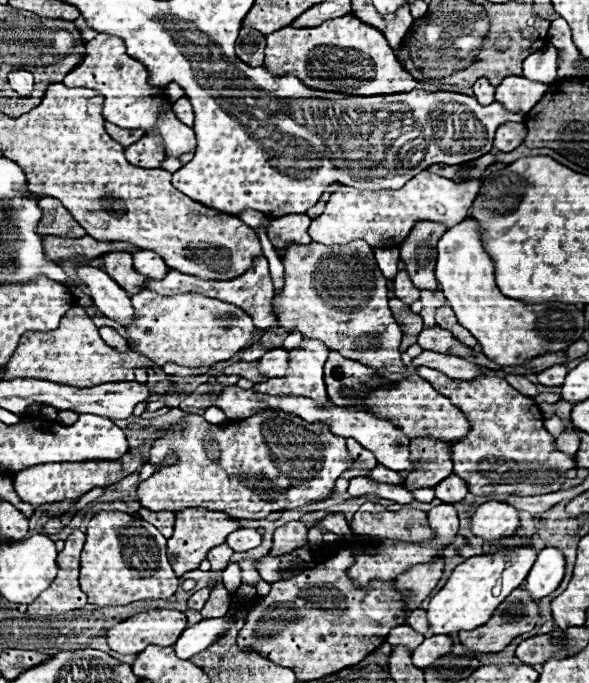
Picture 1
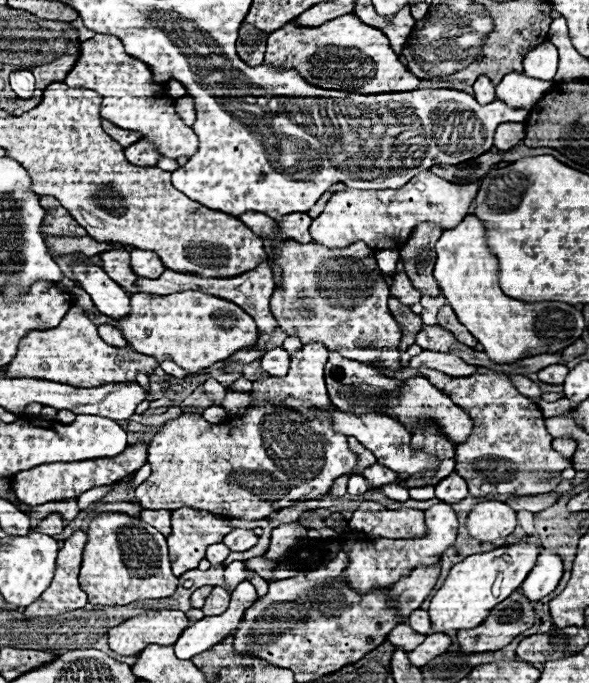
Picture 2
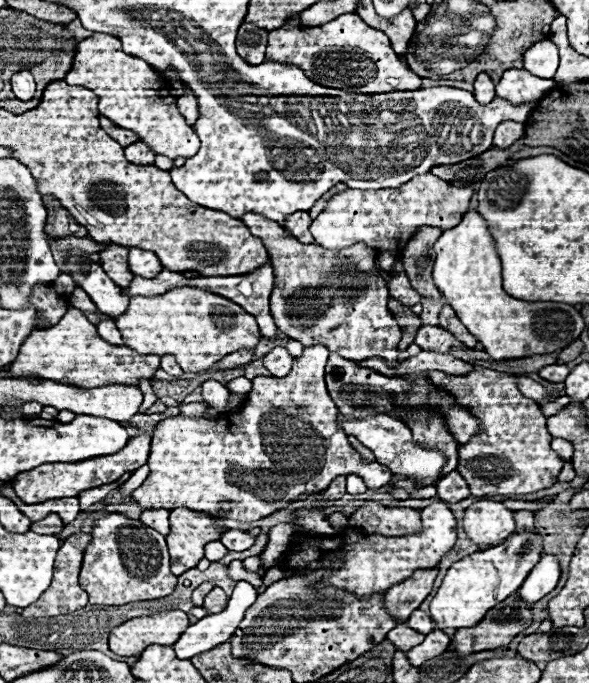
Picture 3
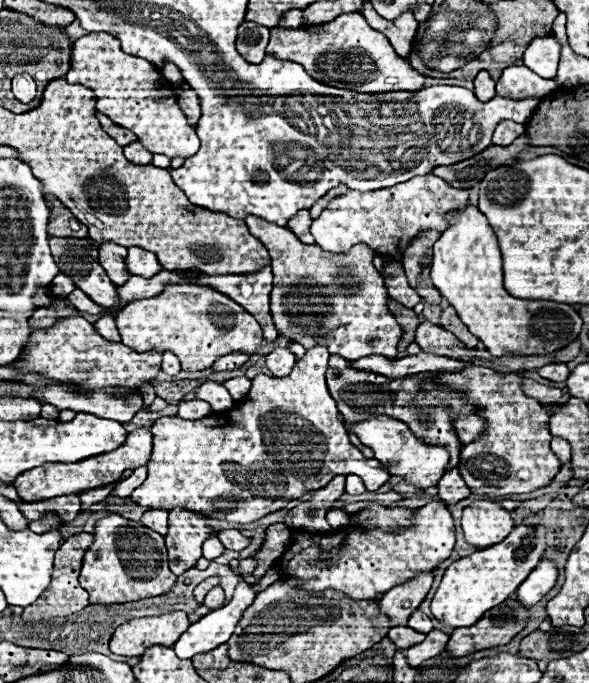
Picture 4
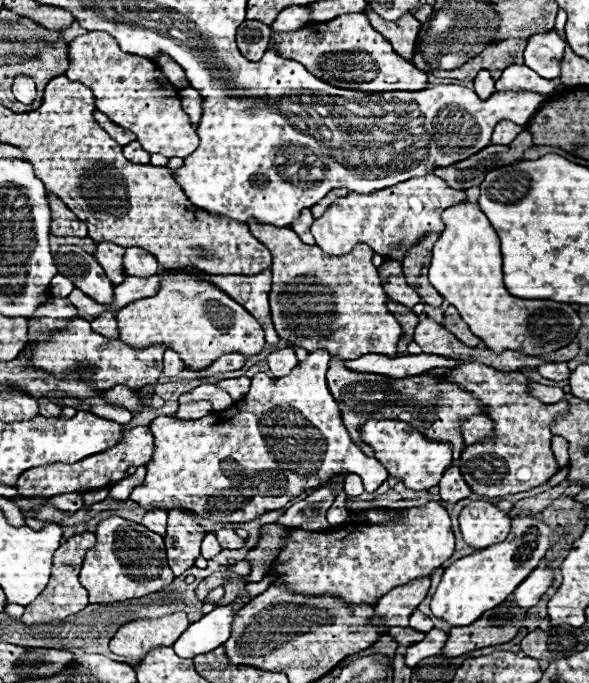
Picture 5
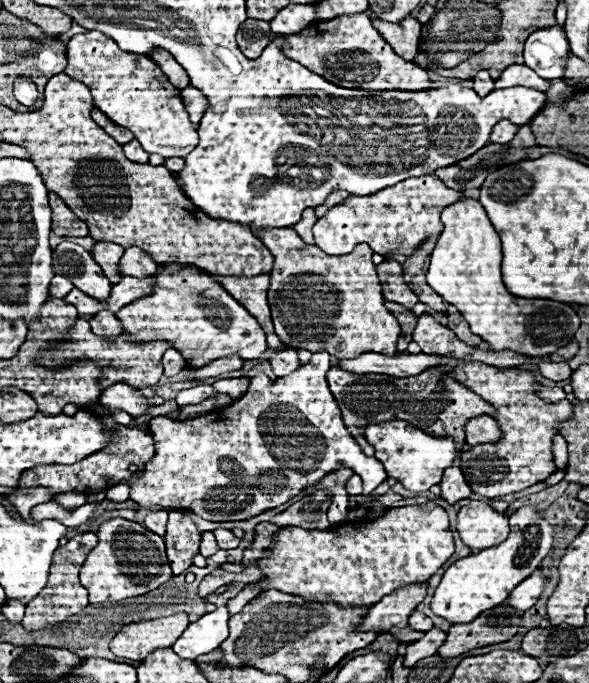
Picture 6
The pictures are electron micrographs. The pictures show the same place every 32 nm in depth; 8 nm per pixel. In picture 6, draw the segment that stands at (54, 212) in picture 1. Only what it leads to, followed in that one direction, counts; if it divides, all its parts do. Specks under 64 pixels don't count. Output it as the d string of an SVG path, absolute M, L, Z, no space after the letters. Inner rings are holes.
M50 194L50 208L52 208L52 232L58 236L88 236L88 226L56 198L56 194Z

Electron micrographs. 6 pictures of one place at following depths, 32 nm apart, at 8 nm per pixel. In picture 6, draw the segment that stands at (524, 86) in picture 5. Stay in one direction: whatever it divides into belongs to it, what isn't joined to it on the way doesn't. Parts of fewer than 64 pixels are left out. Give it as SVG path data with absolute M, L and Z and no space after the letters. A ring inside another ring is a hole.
M514 64L514 66L508 66L502 72L500 78L494 82L494 87L496 90L502 90L502 88L514 88L514 86L526 86L526 88L532 88L532 90L546 92L550 88L550 82L540 78L528 66Z

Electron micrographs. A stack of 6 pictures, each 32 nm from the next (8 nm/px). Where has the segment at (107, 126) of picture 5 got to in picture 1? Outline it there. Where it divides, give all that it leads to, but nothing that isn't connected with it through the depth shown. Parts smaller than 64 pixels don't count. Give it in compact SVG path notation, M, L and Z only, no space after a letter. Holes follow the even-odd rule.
M106 122L106 130L122 146L130 146L130 144L134 144L136 140L140 140L144 136L144 130L120 130L118 126L112 126L110 122Z

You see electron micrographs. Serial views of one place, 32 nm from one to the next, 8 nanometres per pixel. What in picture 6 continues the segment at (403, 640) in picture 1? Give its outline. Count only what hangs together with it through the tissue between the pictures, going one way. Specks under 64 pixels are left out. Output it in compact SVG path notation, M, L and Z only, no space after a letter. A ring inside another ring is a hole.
M394 628L394 630L390 630L390 634L396 636L396 640L400 640L400 644L410 644L410 642L420 640L424 636L420 632L414 632L412 628Z

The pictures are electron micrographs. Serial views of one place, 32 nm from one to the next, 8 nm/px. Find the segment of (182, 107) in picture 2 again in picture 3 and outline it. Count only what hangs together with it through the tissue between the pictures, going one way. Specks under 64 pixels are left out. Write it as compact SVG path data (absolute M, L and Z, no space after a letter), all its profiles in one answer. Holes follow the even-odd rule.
M186 90L186 94L184 94L184 96L180 96L180 98L176 100L176 106L178 106L180 114L184 116L184 120L192 126L192 124L196 122L196 118L198 118L198 104L196 104L196 96L194 96L190 90Z

